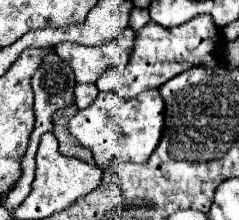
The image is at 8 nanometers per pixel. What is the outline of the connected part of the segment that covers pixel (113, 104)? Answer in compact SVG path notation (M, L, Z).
M147 90L137 98L125 100L113 92L99 92L95 102L85 110L79 110L69 120L69 132L93 152L95 166L103 170L103 164L111 162L145 162L157 148L165 124L165 102L159 90Z

